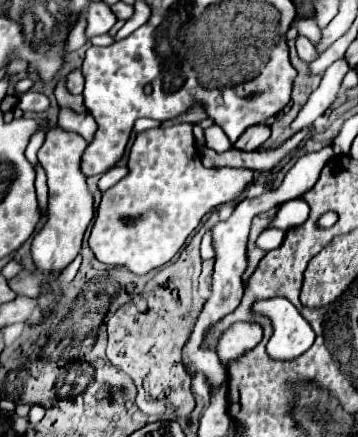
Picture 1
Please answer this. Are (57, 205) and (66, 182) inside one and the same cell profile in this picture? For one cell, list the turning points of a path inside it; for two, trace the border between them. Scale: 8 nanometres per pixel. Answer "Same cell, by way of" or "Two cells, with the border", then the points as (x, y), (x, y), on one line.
Same cell, by way of (58, 204)

